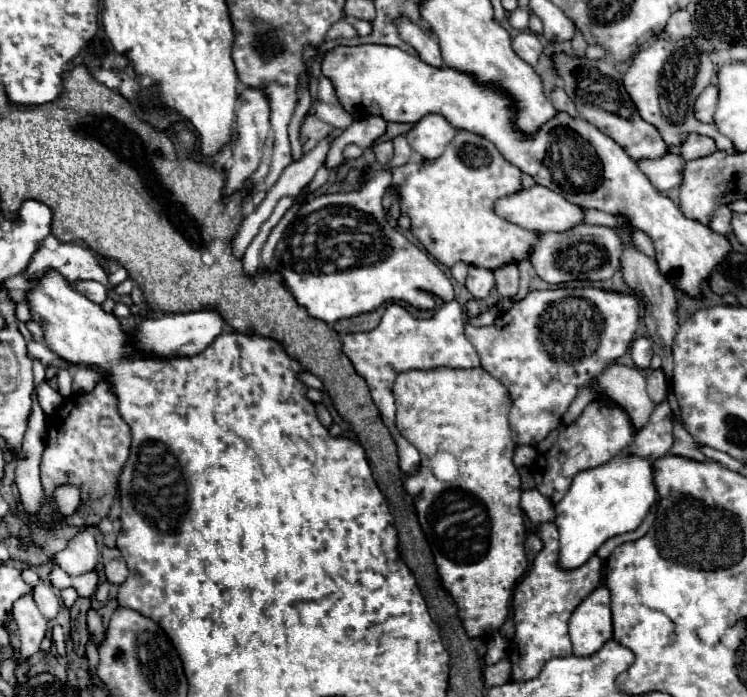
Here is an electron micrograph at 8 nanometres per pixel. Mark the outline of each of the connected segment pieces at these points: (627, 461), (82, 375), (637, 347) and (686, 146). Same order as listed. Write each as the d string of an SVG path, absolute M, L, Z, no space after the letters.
M620 454L598 468L578 472L566 496L556 504L554 522L560 532L558 566L562 570L574 570L586 564L608 538L636 530L654 502L652 462L646 458Z
M76 368L76 370L74 370L72 390L74 390L74 392L90 392L90 390L94 390L94 386L98 386L104 378L108 378L106 372L96 372L96 370L92 370L92 368Z
M648 338L634 340L630 354L632 354L632 360L638 368L650 368L650 360L652 360L652 354L654 354L652 342Z
M692 134L680 146L680 156L684 160L696 160L696 158L706 158L706 156L714 154L714 150L718 150L718 148L716 148L712 138L706 138L706 136L700 136L700 134Z

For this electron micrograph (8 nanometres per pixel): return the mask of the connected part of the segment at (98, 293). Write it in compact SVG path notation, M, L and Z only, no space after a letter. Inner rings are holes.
M82 280L82 282L74 282L74 288L84 294L86 298L90 298L96 304L102 304L106 300L106 288L100 282L92 282L92 280Z

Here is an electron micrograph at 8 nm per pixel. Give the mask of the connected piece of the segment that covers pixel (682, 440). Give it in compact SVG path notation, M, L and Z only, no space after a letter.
M672 416L672 432L674 432L674 446L672 446L672 454L676 456L686 456L686 458L694 458L694 460L704 460L706 456L696 448L694 438L686 432L686 428L680 424L680 420L676 416Z

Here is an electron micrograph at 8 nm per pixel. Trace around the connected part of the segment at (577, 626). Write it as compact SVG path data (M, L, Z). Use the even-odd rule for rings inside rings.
M598 586L572 614L570 640L574 656L590 656L612 638L610 592Z

